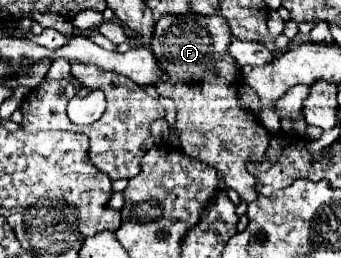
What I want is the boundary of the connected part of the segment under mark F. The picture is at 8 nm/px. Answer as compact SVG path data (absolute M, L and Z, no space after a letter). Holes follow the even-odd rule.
M166 16L154 26L150 48L158 58L166 76L158 82L156 90L160 96L170 98L176 104L176 136L182 150L190 158L198 158L212 166L226 182L228 188L240 194L240 200L250 204L258 198L254 186L254 174L246 170L248 162L262 162L266 158L266 146L270 142L270 132L258 122L256 116L244 112L238 100L238 66L228 54L228 44L232 40L230 28L220 16ZM192 74L200 78L200 88L174 88L186 86L186 78Z

